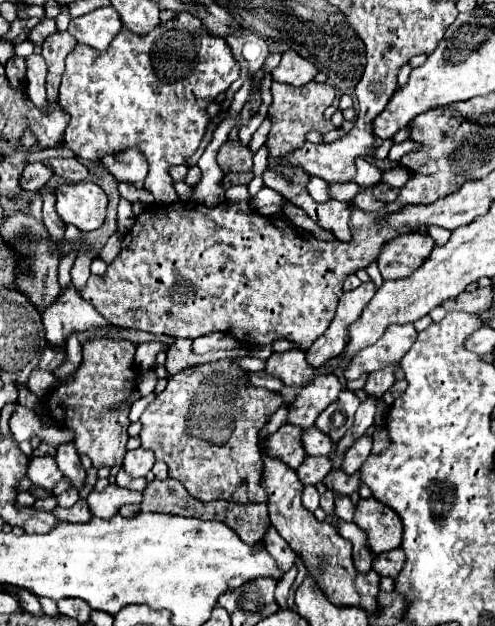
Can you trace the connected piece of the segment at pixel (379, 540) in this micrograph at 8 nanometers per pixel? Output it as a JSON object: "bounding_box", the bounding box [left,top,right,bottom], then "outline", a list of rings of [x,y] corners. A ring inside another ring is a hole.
{"bounding_box":[353,500,403,556],"outline":[[[359,500],[353,522],[367,534],[367,548],[375,556],[399,548],[403,538],[403,524],[399,522],[399,516],[379,500]]]}

